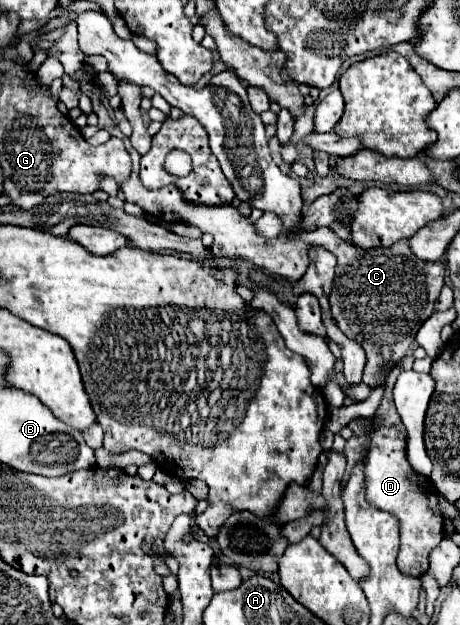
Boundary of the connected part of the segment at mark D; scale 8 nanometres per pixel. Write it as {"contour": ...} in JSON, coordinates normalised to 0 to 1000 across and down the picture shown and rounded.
{"contour":[[[817,685],[804,704],[800,726],[791,733],[791,787],[800,806],[809,806],[822,816],[848,819],[870,835],[870,883],[865,883],[865,909],[874,918],[887,922],[917,922],[930,912],[930,886],[939,877],[952,874],[952,867],[965,861],[965,829],[952,816],[952,784],[935,771],[935,765],[917,765],[904,755],[896,755],[887,736],[883,736],[883,694],[852,685]]]}

